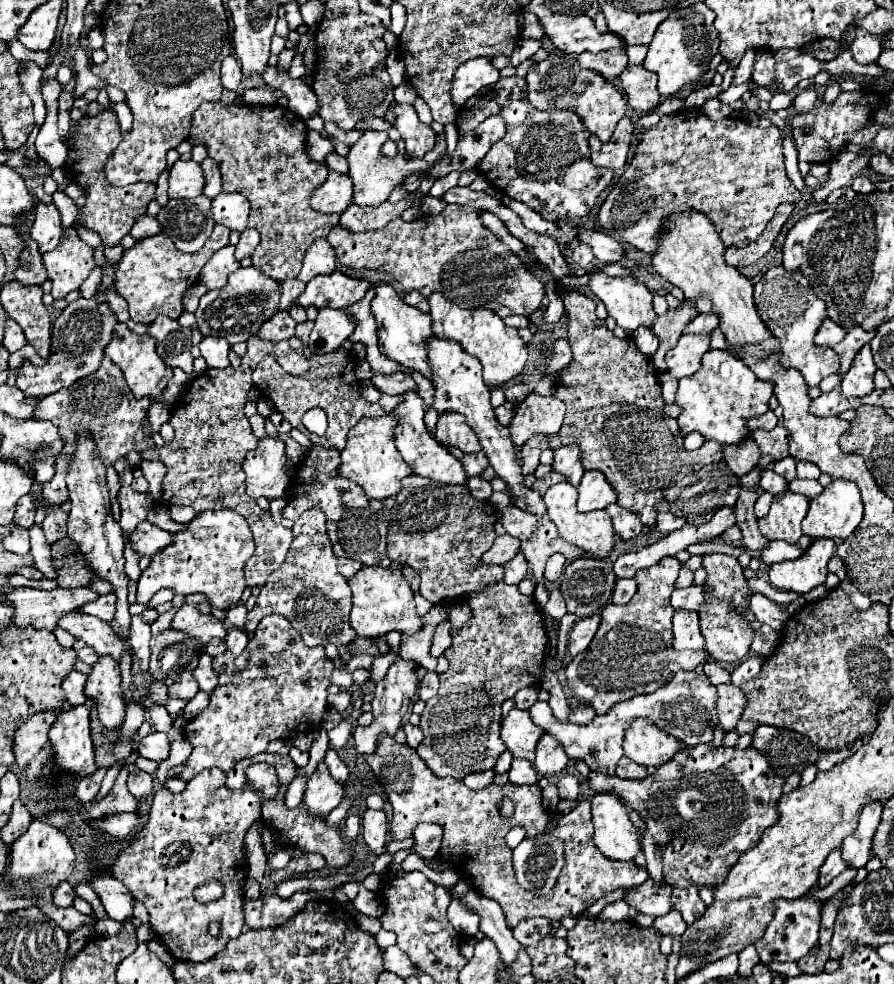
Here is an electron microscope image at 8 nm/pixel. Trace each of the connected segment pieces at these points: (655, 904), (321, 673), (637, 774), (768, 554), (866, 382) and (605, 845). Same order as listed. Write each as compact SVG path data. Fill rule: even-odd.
M647 878L645 884L631 888L627 896L629 896L629 904L641 914L663 916L673 908L671 892L673 888L667 882L655 882L653 878Z
M265 616L245 654L233 658L233 654L223 652L213 658L213 668L219 674L219 684L207 710L185 726L193 752L179 778L191 780L207 768L229 772L239 760L265 752L271 740L289 740L321 726L327 712L329 676L335 664L327 658L323 646L305 646L299 632L285 618Z
M621 758L617 764L617 776L619 778L629 778L629 780L641 780L647 776L647 768L643 766L635 766L629 758Z
M803 536L797 544L787 544L787 542L769 542L765 550L761 550L761 560L765 564L775 564L775 562L785 562L785 560L795 560L799 558L809 546L813 544L811 536Z
M865 346L865 350L859 350L857 358L853 360L849 374L845 374L845 378L841 380L841 392L847 398L871 394L875 388L875 384L873 384L875 372L877 372L877 366L873 362L871 348Z
M597 794L591 800L593 810L593 824L595 824L595 846L611 860L633 860L641 852L639 832L629 820L629 810L615 794Z

